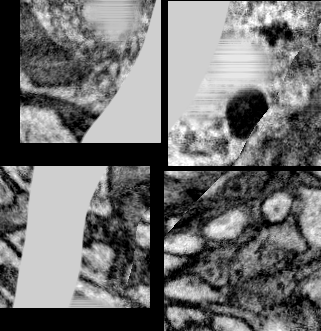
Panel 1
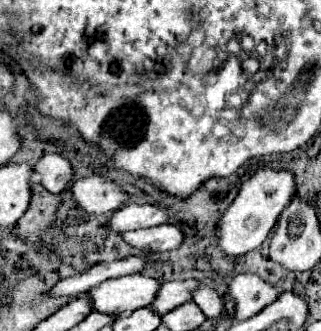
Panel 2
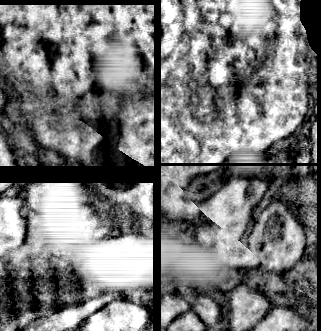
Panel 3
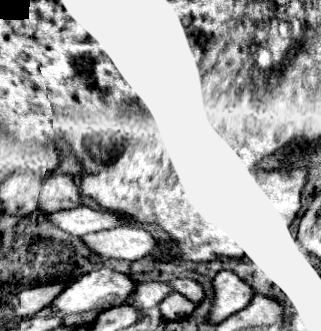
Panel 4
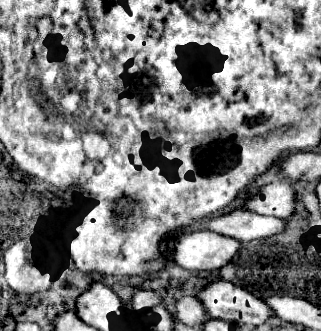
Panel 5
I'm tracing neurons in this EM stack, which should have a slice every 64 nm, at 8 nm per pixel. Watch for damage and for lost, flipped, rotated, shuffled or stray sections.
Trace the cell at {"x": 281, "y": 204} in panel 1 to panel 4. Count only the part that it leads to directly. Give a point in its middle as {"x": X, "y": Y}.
{"x": 26, "y": 197}

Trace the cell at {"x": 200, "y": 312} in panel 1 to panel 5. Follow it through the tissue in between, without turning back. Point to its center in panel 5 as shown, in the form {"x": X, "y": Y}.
{"x": 223, "y": 302}

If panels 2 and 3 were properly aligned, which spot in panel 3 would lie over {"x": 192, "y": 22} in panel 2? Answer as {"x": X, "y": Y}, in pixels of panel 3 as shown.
{"x": 175, "y": 10}

